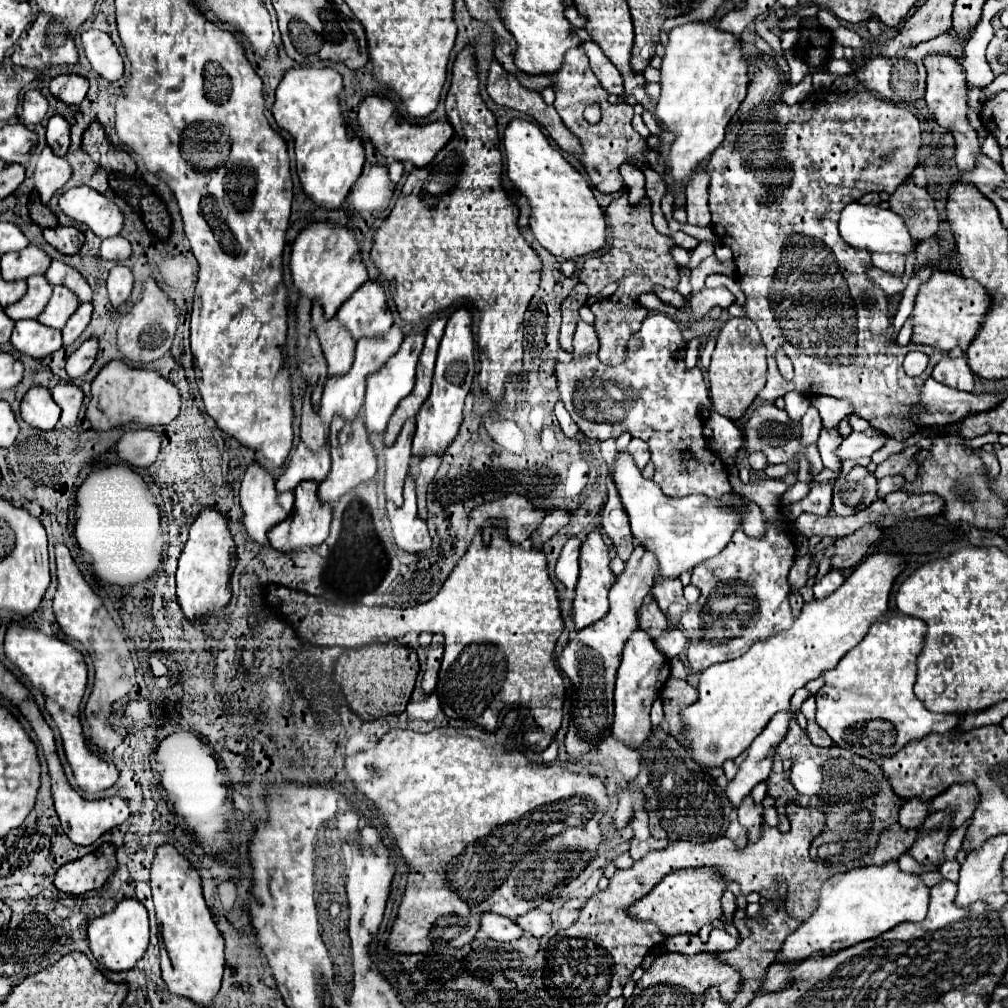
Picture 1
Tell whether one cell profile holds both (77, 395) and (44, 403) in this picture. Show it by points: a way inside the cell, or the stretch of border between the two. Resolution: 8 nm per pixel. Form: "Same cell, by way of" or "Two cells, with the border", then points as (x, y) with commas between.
Two cells, with the border (50, 388), (54, 400), (57, 401), (58, 406), (60, 406), (61, 408), (61, 416), (59, 419), (59, 423)

